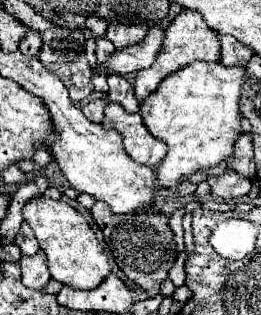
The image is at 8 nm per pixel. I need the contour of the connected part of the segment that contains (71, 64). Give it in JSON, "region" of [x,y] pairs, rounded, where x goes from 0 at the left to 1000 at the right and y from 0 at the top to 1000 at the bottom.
{"region":[[[192,89],[192,95],[169,95],[161,102],[161,146],[153,146],[153,197],[192,222],[207,229],[238,260],[245,273],[261,279],[268,292],[268,311],[284,324],[314,324],[330,317],[352,292],[360,292],[360,273],[352,273],[352,222],[337,210],[337,190],[330,190],[330,121],[322,121],[322,95],[253,95],[253,89]]]}

